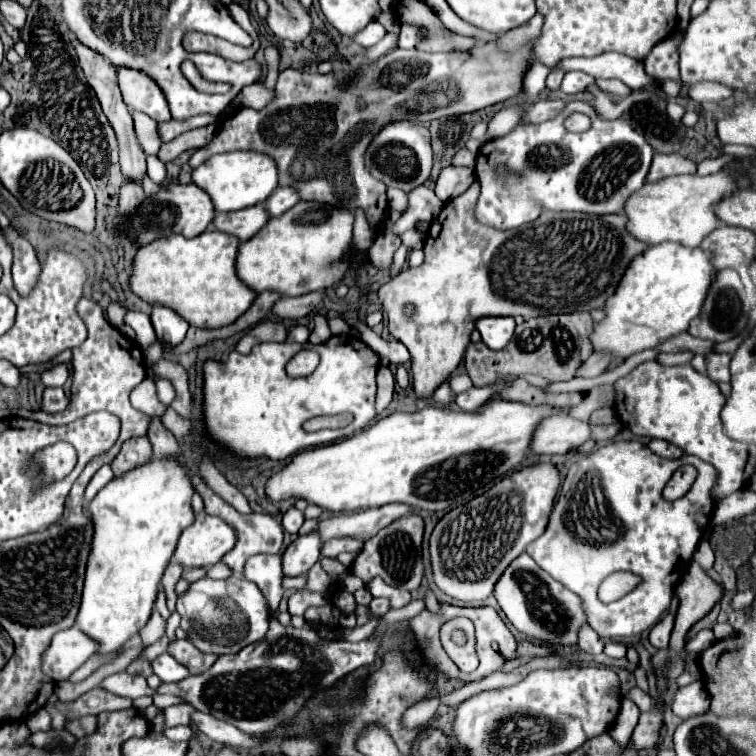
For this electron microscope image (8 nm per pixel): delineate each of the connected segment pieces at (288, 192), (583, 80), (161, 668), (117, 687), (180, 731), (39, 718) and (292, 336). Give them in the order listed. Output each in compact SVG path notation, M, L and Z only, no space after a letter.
M277 188L275 194L271 194L271 198L267 198L267 202L265 202L267 214L269 216L281 216L291 206L295 206L297 202L299 202L299 196L293 188Z
M567 72L563 78L563 84L561 84L561 92L577 94L577 92L583 92L587 86L591 86L593 82L595 82L595 78L585 72Z
M159 654L155 660L151 660L151 670L161 678L161 682L179 682L191 676L189 670L169 654Z
M119 672L113 676L107 676L101 682L101 688L107 692L113 692L117 696L127 696L127 698L139 698L139 696L153 696L155 690L151 690L145 684L145 678L141 676L129 676L127 672Z
M175 726L175 728L167 728L165 736L173 742L189 742L189 738L193 736L189 726Z
M39 708L39 712L34 712L28 716L26 720L27 726L31 732L37 732L37 728L43 728L43 730L49 730L51 728L51 718L46 709Z
M295 326L293 330L289 330L287 342L299 342L299 344L305 344L307 338L309 338L309 328L307 328L307 326Z

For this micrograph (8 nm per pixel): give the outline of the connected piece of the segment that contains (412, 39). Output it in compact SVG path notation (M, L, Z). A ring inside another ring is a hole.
M403 26L399 32L399 48L415 48L417 42L421 40L423 30L415 28L415 26Z

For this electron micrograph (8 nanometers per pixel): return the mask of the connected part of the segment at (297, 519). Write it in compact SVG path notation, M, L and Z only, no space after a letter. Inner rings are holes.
M289 508L285 514L283 514L283 520L281 520L281 524L283 524L283 528L289 532L289 534L297 534L299 532L299 528L301 528L301 524L303 524L303 512L299 512L297 508Z

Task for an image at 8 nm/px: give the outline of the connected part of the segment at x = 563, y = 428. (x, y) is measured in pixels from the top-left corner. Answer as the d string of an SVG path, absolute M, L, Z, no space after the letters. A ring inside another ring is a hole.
M553 414L539 422L535 438L531 440L531 454L565 454L589 440L589 426L581 420Z

